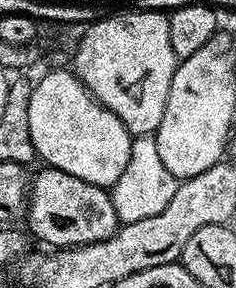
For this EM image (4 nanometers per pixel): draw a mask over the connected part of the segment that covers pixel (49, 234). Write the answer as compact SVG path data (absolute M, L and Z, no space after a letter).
M44 166L42 170L34 173L29 183L25 222L26 230L41 242L48 243L48 248L62 249L105 241L120 227L111 196L104 188L55 167Z

